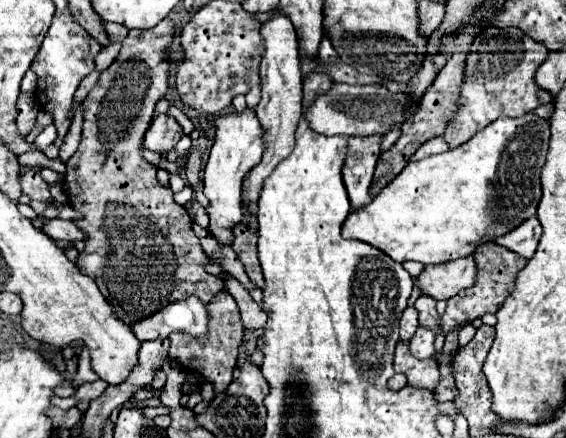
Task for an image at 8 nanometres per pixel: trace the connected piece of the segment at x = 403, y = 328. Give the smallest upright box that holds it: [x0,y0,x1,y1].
[400,306,418,342]

